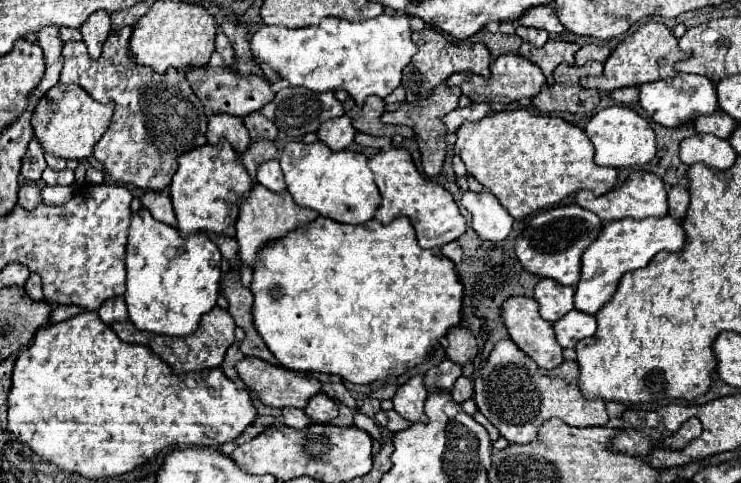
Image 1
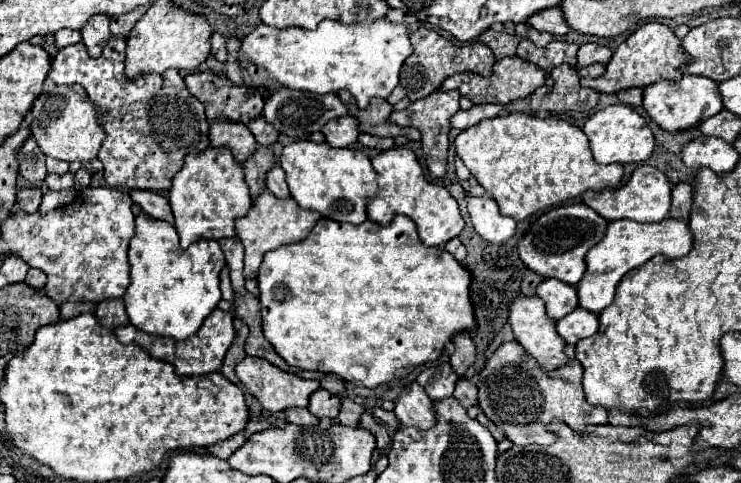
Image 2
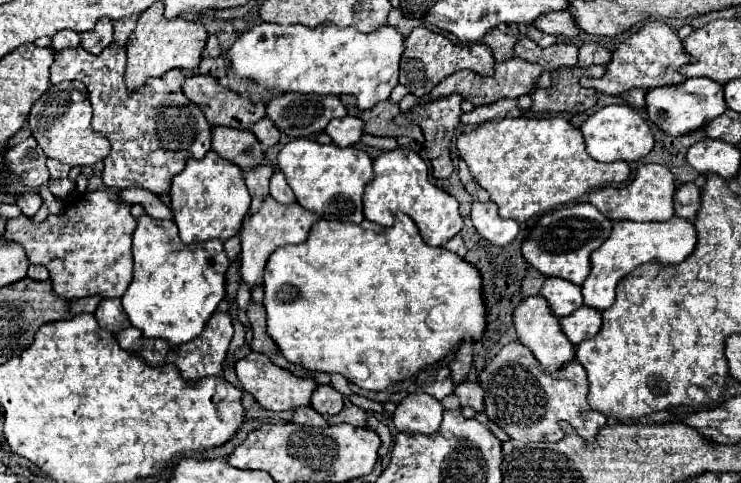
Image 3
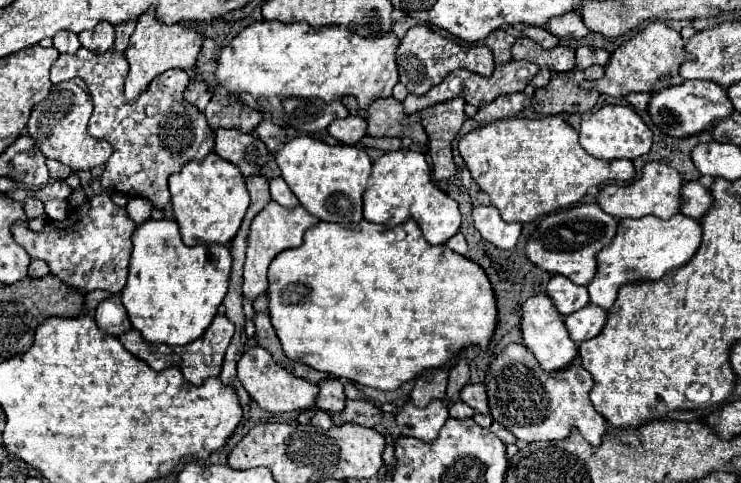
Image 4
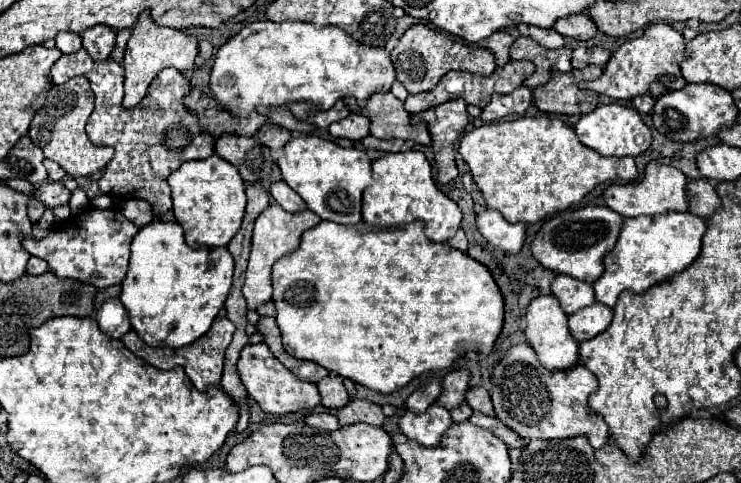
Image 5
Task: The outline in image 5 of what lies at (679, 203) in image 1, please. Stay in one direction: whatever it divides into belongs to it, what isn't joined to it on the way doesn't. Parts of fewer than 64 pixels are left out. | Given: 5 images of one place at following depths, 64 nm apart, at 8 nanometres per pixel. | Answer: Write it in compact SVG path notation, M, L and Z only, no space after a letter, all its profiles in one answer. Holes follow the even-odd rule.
M704 178L690 180L688 190L690 190L690 208L688 210L692 214L706 220L720 206L720 198L716 194L716 188L710 186Z

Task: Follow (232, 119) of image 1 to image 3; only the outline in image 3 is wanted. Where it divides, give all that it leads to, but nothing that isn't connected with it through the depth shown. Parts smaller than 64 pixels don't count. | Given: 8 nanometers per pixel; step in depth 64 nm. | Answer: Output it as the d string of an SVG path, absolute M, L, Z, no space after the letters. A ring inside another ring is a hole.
M216 126L212 128L212 150L232 160L242 170L250 170L264 160L260 142L250 130Z

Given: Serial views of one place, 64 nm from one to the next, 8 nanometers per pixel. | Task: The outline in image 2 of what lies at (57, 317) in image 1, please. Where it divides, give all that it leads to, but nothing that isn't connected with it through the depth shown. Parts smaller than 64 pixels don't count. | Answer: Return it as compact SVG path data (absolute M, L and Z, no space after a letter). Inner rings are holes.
M70 302L70 304L60 304L60 318L72 318L80 316L84 312L94 312L94 304L88 302Z

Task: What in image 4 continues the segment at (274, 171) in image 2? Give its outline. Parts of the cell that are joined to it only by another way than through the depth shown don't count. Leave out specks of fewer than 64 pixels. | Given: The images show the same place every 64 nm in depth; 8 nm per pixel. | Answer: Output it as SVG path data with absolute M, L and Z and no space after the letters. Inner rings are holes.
M282 178L270 180L270 194L272 194L272 200L276 200L278 204L282 204L284 208L296 208L300 204L296 200L296 196L292 194L292 190L288 188L288 184Z

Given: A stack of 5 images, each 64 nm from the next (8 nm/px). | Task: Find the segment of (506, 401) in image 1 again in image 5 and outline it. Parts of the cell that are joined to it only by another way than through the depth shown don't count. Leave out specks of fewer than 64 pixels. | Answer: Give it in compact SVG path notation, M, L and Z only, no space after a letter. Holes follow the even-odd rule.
M516 344L494 366L490 382L496 418L526 440L558 440L582 434L590 440L592 448L602 448L602 444L608 440L606 422L588 408L588 396L598 388L598 380L582 364L568 370L548 372L528 344Z

